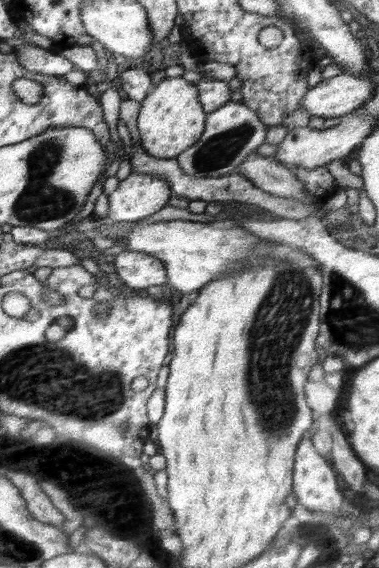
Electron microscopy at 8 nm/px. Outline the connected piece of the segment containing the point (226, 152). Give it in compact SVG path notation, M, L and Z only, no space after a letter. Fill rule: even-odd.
M233 101L222 104L217 111L209 113L202 138L176 157L178 165L185 174L195 178L239 173L243 159L265 142L268 129L258 113L246 104Z

